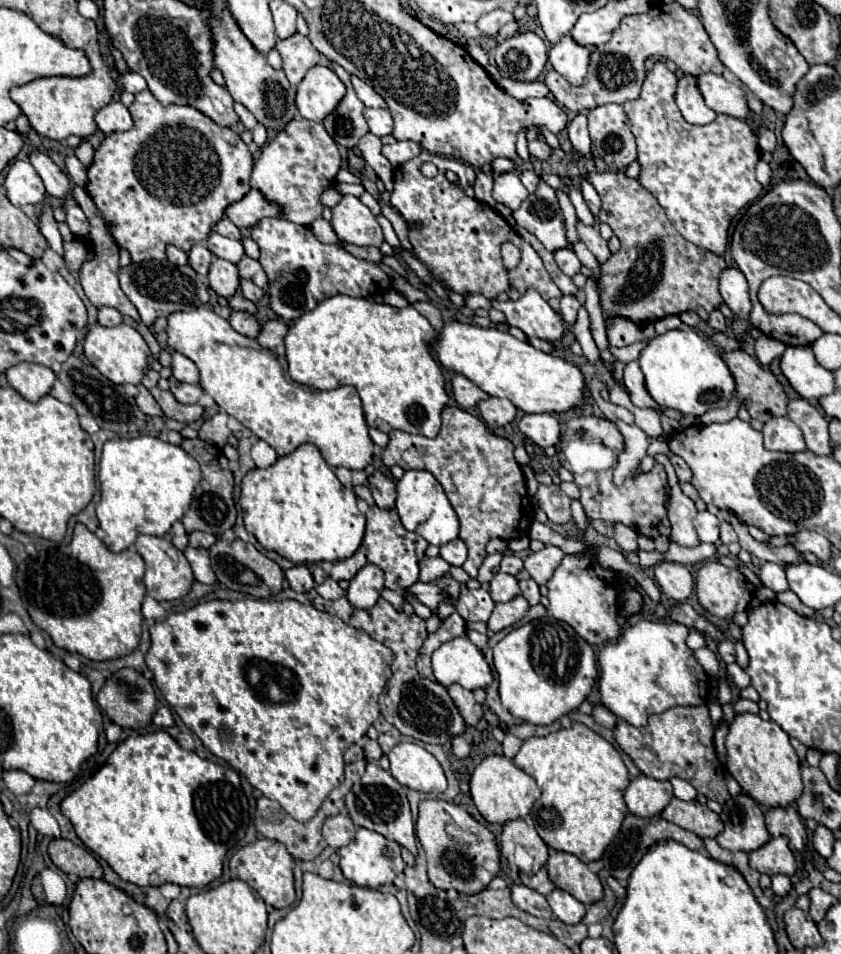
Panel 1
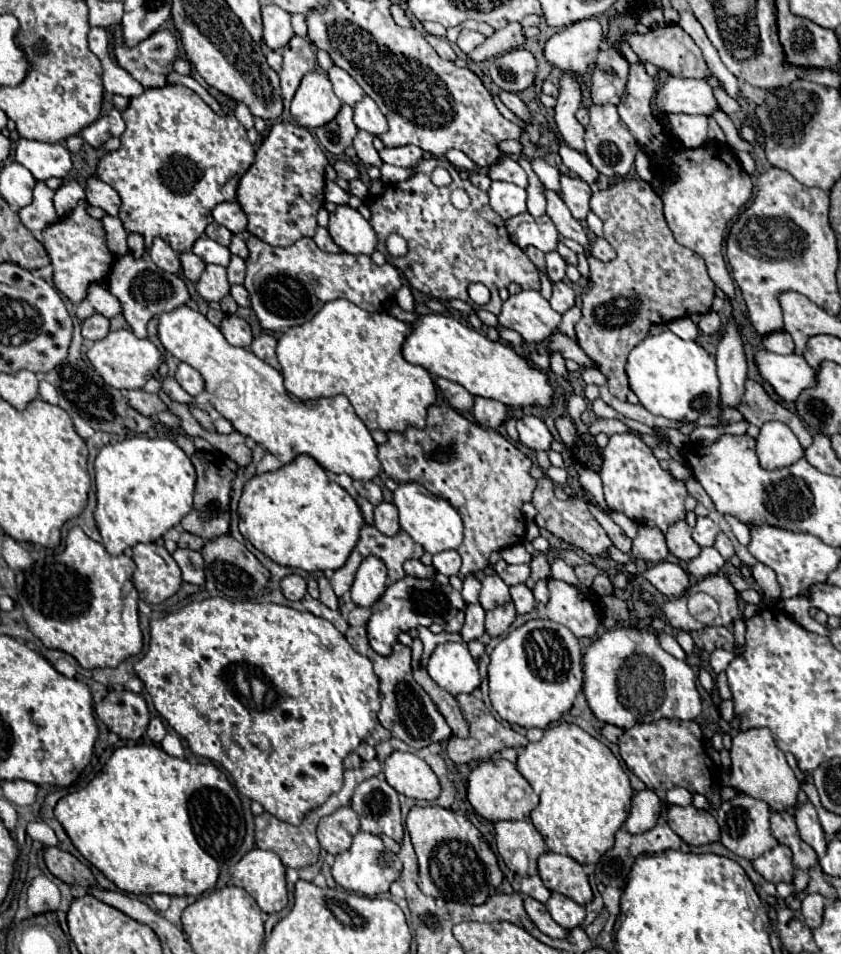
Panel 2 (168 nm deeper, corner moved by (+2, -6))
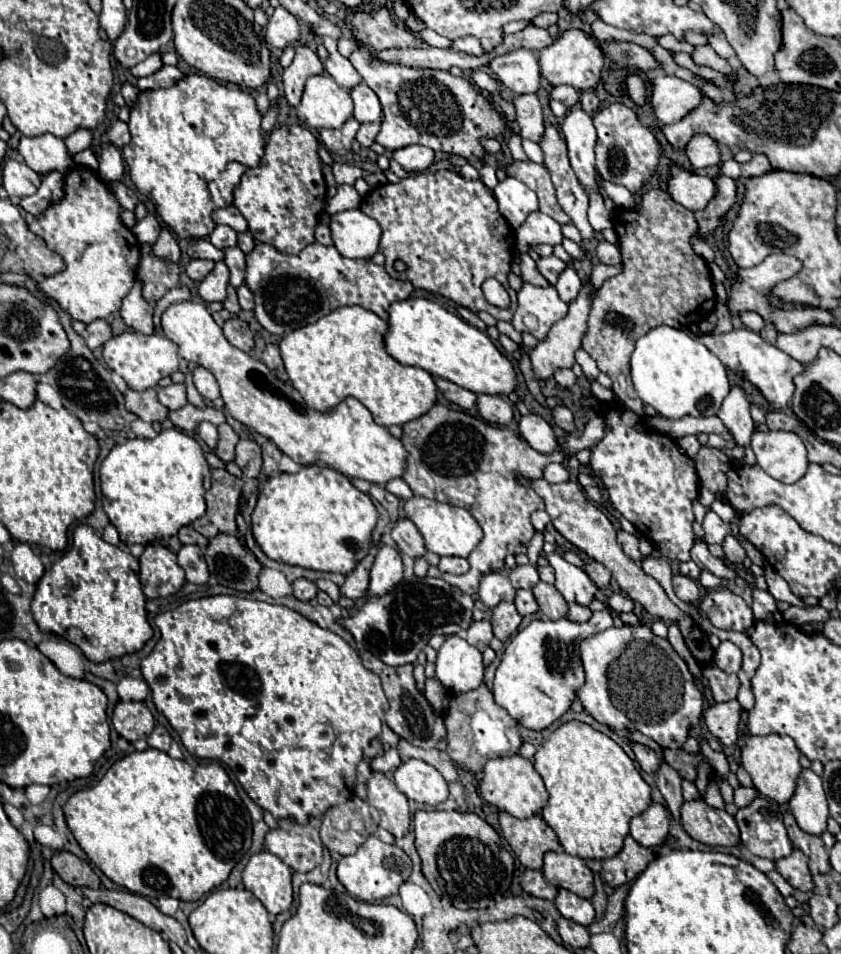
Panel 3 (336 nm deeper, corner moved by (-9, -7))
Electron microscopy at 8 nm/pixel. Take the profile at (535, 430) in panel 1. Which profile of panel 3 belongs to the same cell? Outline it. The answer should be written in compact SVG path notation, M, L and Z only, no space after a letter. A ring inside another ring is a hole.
M526 414L518 422L522 438L540 454L552 454L558 446L552 426L540 414Z

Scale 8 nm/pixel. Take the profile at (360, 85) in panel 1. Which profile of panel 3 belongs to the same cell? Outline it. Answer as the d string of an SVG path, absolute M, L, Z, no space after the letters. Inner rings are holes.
M324 36L322 38L322 44L324 44L324 48L328 50L328 58L326 58L326 62L324 62L324 68L326 68L326 72L340 84L340 86L344 86L344 88L354 88L356 84L360 84L360 74L356 72L356 68L350 64L350 60L348 58L344 58L340 52L338 52L338 48L336 48L336 42L332 40L332 38L328 38L328 36Z

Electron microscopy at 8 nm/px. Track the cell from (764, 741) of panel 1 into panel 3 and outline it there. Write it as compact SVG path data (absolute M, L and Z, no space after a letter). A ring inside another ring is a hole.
M778 734L750 736L742 748L742 766L750 774L754 788L762 798L770 798L778 804L786 804L794 796L796 780L802 770L798 758L800 752L790 736L778 736Z

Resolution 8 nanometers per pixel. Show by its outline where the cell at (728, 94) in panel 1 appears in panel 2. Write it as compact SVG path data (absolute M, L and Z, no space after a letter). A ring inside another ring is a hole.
M669 77L657 91L655 99L663 113L713 115L719 109L713 87L703 79Z

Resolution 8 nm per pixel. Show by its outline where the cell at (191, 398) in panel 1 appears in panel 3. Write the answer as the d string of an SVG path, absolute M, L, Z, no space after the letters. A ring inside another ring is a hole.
M170 384L168 388L156 388L156 394L158 394L158 402L168 410L178 410L184 404L188 404L184 384Z

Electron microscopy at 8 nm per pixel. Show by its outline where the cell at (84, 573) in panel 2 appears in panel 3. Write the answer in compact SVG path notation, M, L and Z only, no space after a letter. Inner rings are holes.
M80 524L72 536L72 548L40 578L32 600L32 616L44 634L56 634L72 642L90 662L104 662L132 654L152 638L144 604L146 598L138 580L138 560L130 552L105 542L92 526Z

